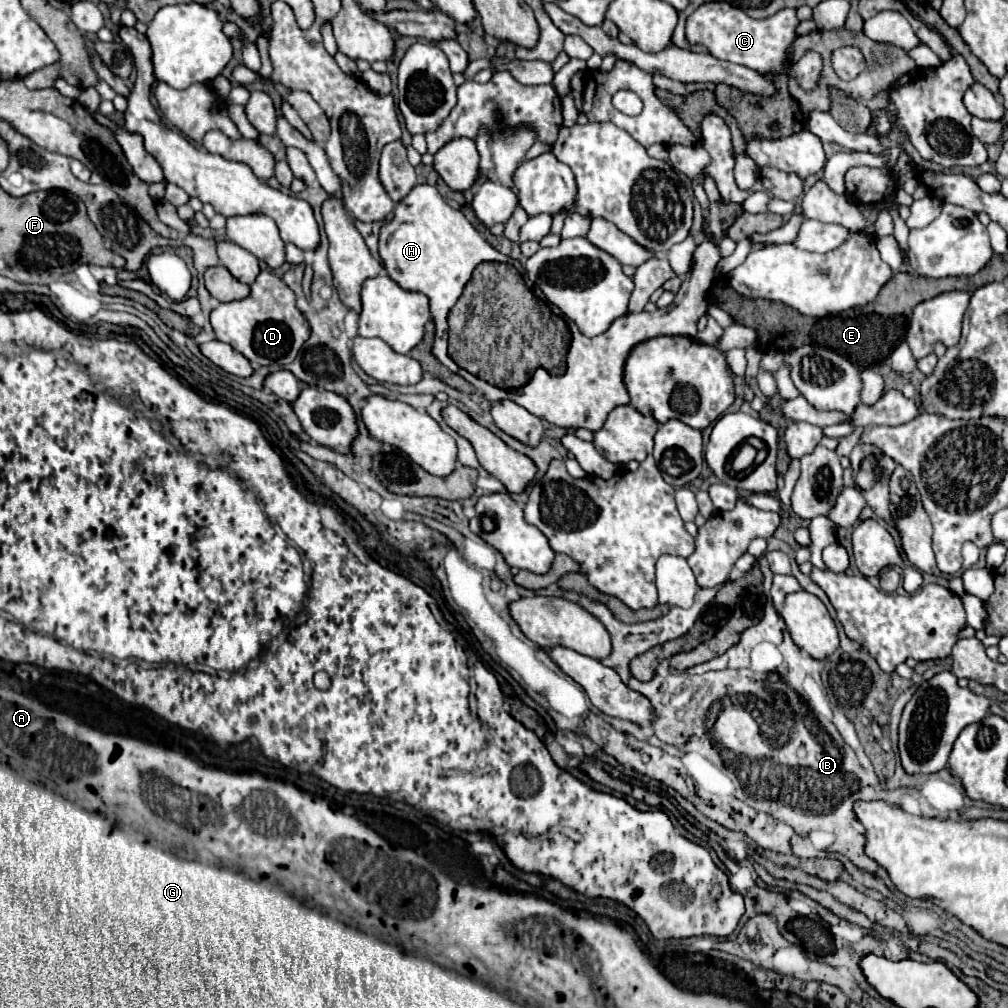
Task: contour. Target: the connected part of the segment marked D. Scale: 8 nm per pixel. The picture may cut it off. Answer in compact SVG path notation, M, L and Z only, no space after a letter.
M268 270L260 272L258 278L250 284L250 294L246 298L218 304L210 312L210 322L216 340L226 342L238 350L244 358L250 360L252 368L268 364L290 364L310 336L310 324L296 308L294 292Z

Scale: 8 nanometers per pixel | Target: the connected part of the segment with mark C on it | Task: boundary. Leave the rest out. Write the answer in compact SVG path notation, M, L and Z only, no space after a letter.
M728 2L702 4L694 10L686 20L686 40L690 44L700 44L710 50L710 54L718 60L728 60L734 64L742 64L760 74L786 74L798 82L802 90L814 90L822 76L822 56L818 52L810 52L810 58L802 58L800 62L792 62L788 52L796 38L796 26L800 20L796 18L794 8L782 8L776 14L756 20L746 16L740 8Z

